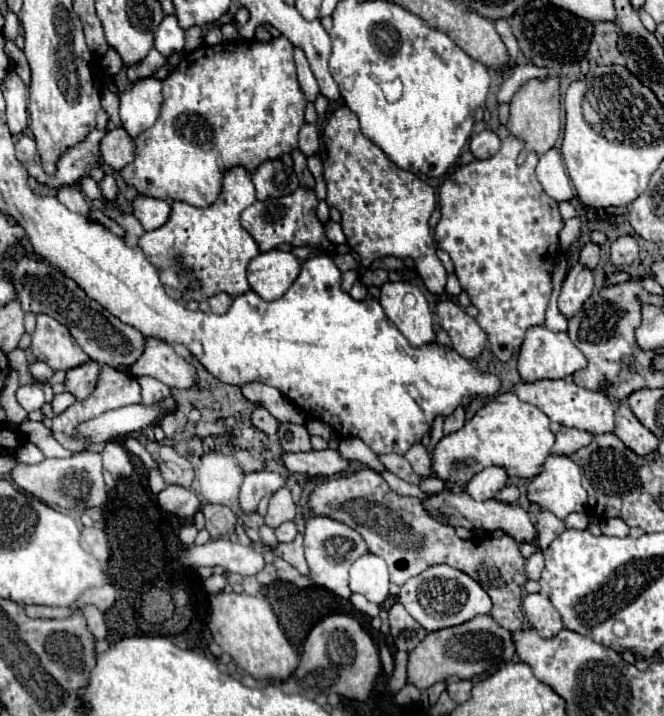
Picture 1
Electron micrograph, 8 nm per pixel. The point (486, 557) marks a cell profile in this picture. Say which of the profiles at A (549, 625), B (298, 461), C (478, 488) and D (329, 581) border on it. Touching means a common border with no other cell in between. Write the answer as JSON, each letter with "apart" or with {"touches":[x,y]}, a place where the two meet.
{"A":{"touches":[523,610]},"B":{"touches":[335,476]},"C":"apart","D":{"touches":[347,525]}}

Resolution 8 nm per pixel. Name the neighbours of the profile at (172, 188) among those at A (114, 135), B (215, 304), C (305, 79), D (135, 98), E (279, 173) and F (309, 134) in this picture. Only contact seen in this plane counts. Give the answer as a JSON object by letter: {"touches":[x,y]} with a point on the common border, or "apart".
{"A":{"touches":[133,158]},"B":"apart","C":{"touches":[297,78]},"D":{"touches":[159,112]},"E":{"touches":[263,162]},"F":{"touches":[298,135]}}

